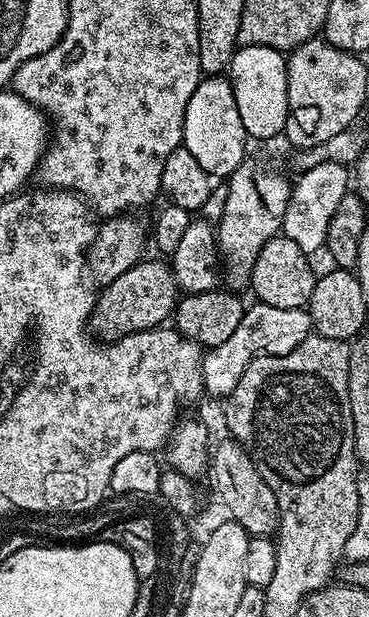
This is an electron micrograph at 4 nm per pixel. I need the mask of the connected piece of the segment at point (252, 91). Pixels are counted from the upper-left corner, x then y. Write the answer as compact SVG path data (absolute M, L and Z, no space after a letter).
M238 46L227 68L229 84L239 105L239 117L250 140L273 139L280 136L287 121L287 59L271 47Z

